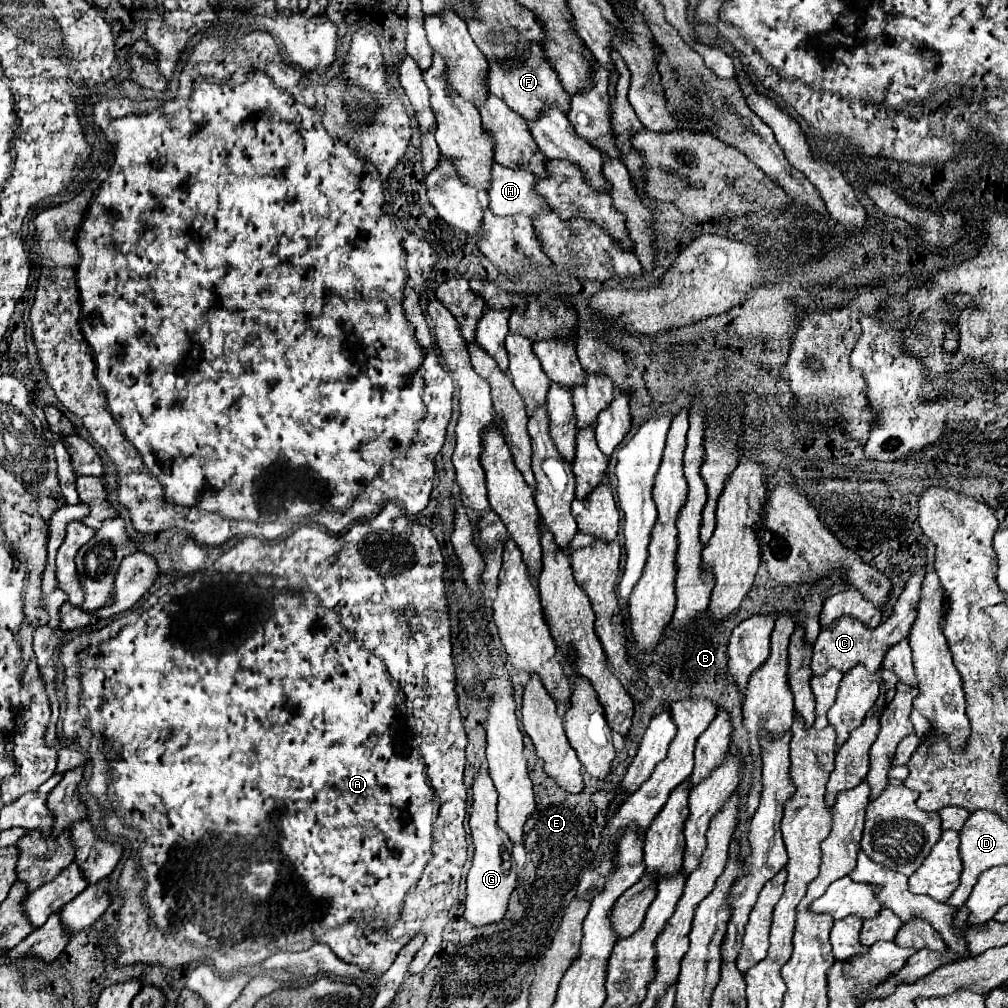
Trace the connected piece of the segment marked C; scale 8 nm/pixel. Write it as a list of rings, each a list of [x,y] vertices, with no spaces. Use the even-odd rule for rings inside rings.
[[[918,570],[918,574],[914,574],[914,576],[906,582],[906,588],[904,588],[904,592],[902,592],[900,598],[898,598],[898,604],[894,604],[890,622],[884,622],[884,624],[880,624],[878,628],[868,628],[868,626],[864,626],[862,622],[858,622],[858,620],[852,618],[852,616],[840,616],[840,618],[836,618],[830,626],[820,628],[820,634],[818,634],[818,638],[816,638],[816,642],[814,642],[814,648],[812,648],[810,670],[812,670],[814,674],[822,674],[822,672],[826,672],[826,668],[834,666],[834,668],[838,668],[840,672],[846,672],[846,670],[850,670],[856,662],[862,662],[870,672],[878,670],[878,668],[880,668],[878,660],[882,660],[884,650],[890,648],[892,644],[896,644],[898,640],[908,638],[910,624],[914,622],[914,608],[916,608],[916,604],[918,604],[918,584],[920,584],[920,582],[922,582],[922,570]]]

